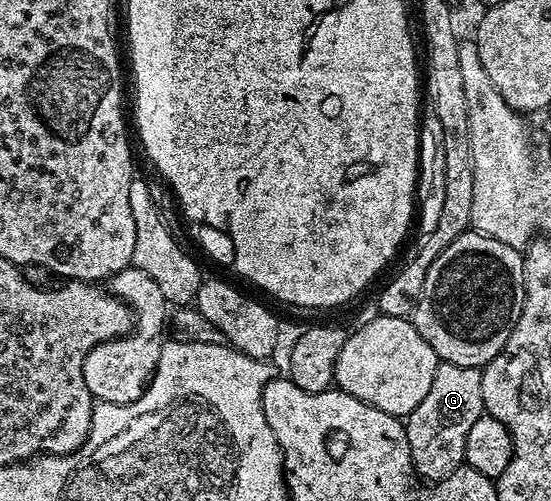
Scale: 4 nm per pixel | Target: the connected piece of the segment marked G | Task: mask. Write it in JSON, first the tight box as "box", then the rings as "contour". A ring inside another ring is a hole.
{"box":[404,362,484,484],"contour":[[[439,362],[436,369],[436,377],[432,377],[432,385],[428,388],[428,393],[424,396],[424,401],[420,401],[420,405],[416,405],[416,409],[412,409],[410,415],[405,416],[404,426],[406,436],[408,437],[408,449],[412,453],[412,465],[414,471],[418,474],[419,479],[427,484],[438,483],[444,477],[448,477],[448,473],[452,473],[458,467],[463,466],[466,462],[466,454],[464,453],[464,441],[468,439],[468,429],[472,429],[472,425],[484,413],[484,397],[482,396],[482,373],[477,367],[461,367],[460,365],[452,365],[451,363]]]}

